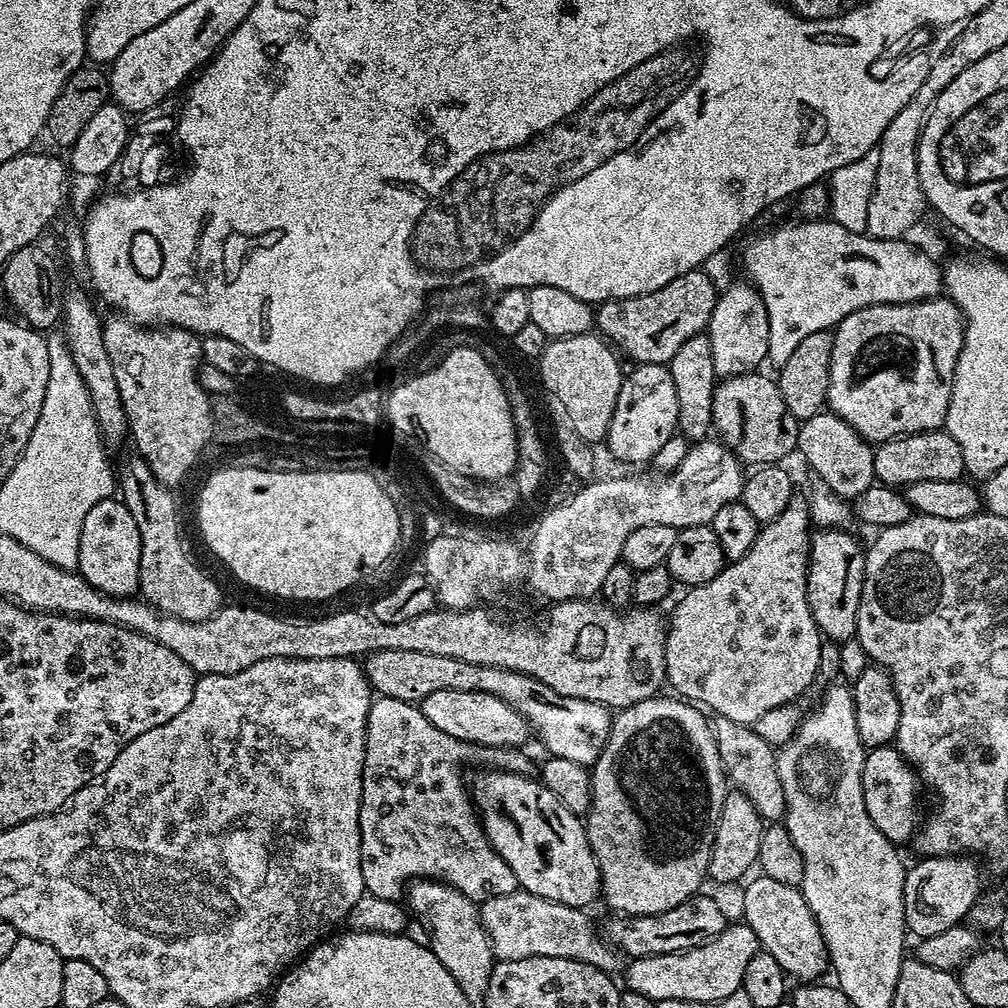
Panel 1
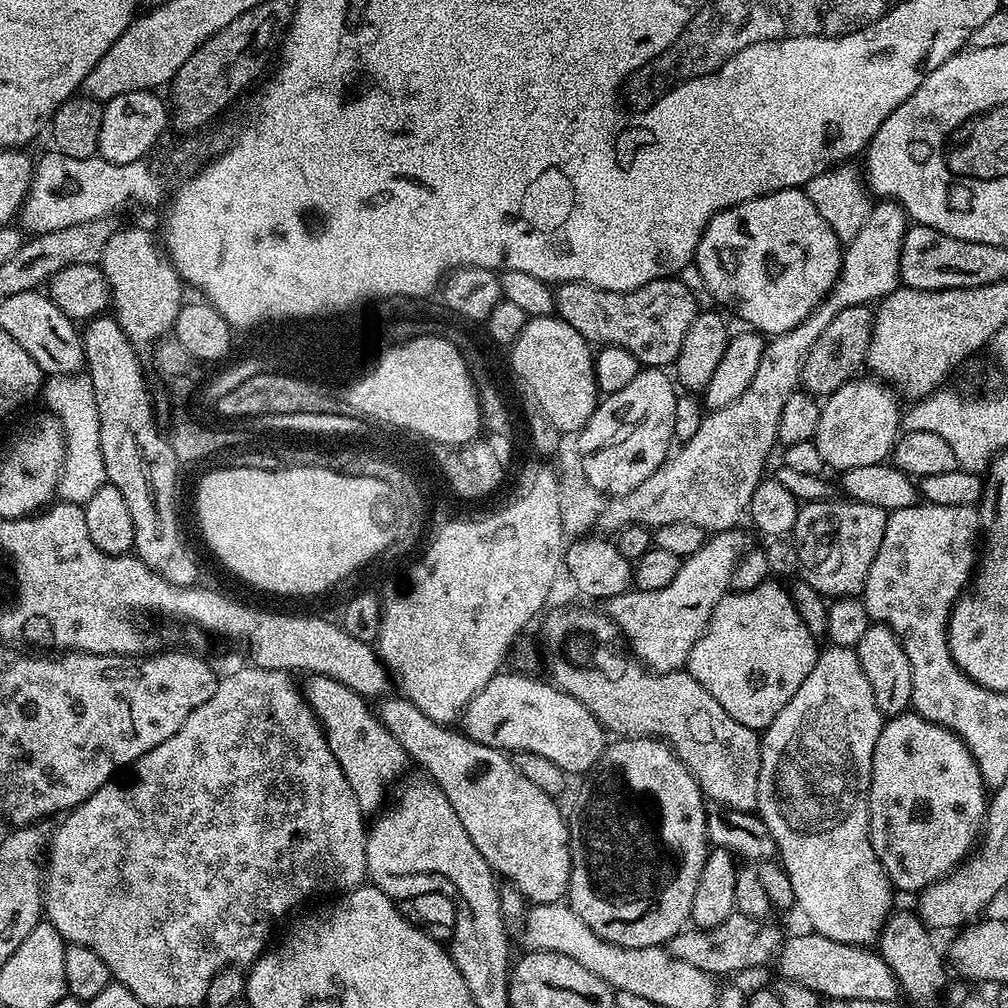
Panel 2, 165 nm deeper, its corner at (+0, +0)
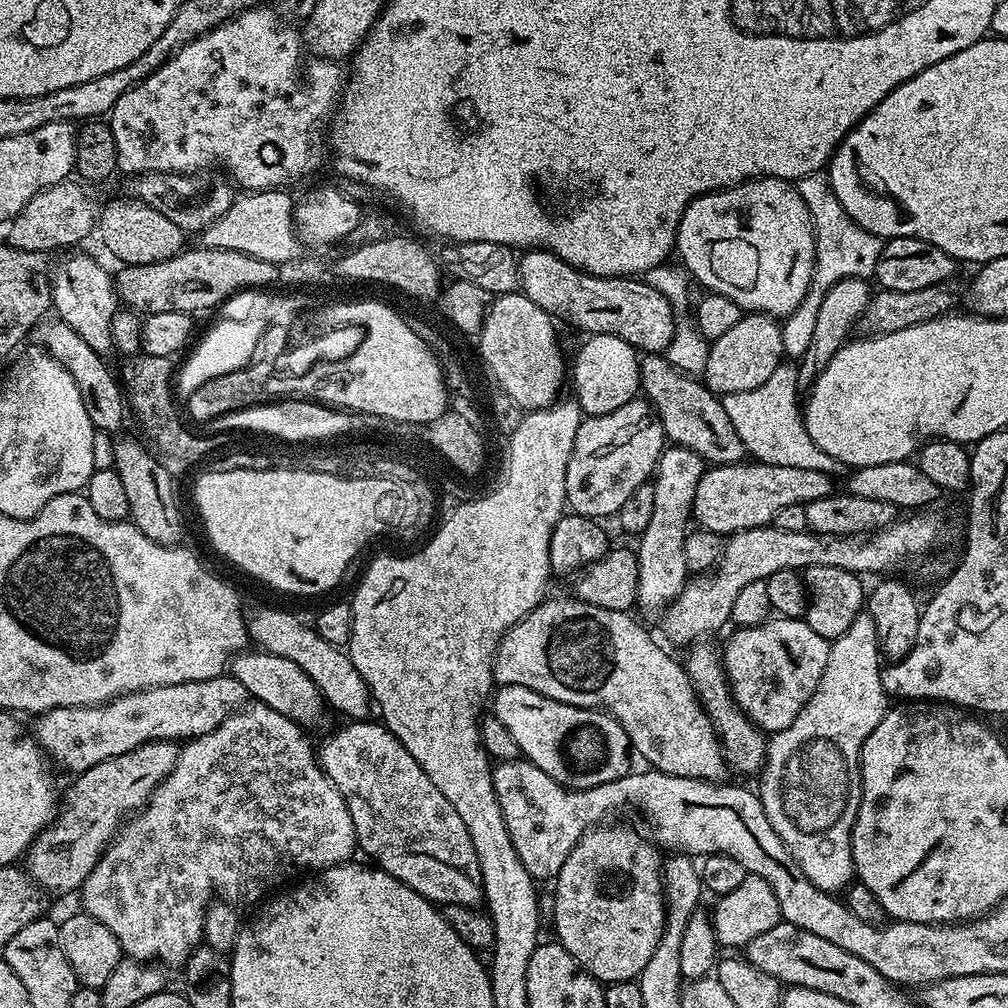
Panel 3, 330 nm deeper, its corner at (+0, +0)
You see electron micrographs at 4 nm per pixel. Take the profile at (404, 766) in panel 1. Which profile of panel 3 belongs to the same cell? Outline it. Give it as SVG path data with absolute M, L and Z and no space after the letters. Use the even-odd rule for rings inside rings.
M245 650L232 657L230 674L246 686L253 701L270 706L270 710L278 710L278 714L290 718L305 730L313 730L330 716L318 686L308 677L306 670L290 662L290 658L278 658L278 654L263 650Z

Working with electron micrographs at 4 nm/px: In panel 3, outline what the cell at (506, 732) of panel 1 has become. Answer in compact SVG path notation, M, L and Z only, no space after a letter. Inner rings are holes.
M500 686L490 700L491 711L518 742L523 759L546 770L565 788L593 788L627 776L634 753L626 730L614 717L595 708L579 708L546 698L526 686Z

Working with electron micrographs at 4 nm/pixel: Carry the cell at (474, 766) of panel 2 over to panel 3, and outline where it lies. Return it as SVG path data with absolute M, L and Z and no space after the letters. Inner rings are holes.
M256 608L246 616L249 641L257 649L278 654L278 658L290 658L297 666L302 666L306 674L324 695L325 705L333 713L341 712L349 721L359 722L369 719L374 712L372 693L369 692L362 674L354 670L354 662L341 645L326 642L316 633L311 623L303 624L292 612L284 608Z

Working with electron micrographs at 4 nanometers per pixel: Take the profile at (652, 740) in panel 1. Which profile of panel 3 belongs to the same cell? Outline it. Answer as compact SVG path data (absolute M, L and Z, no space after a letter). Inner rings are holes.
M604 822L599 826L590 828L585 836L574 846L570 852L570 858L562 862L562 870L554 877L556 884L556 897L552 900L552 924L556 927L555 939L563 946L572 957L580 963L580 967L585 972L589 972L595 980L599 980L601 985L617 984L623 980L636 980L640 972L650 962L650 954L659 946L664 929L664 877L662 875L662 855L661 849L647 835L635 832L632 828L627 828L624 824L612 824Z

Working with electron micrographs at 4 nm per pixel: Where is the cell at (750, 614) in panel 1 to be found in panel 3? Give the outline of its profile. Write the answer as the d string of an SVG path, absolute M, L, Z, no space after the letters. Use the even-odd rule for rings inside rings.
M784 616L769 618L765 620L763 624L759 624L758 626L736 628L733 633L733 636L728 640L728 645L723 645L722 655L724 658L724 672L728 675L728 685L732 687L732 696L736 700L736 705L742 709L743 712L745 712L745 714L747 714L747 716L749 716L749 718L765 732L765 734L786 730L786 726L790 726L790 722L794 722L794 718L798 718L798 714L804 709L808 700L814 694L816 687L822 678L822 674L826 670L830 642L826 638L822 638L822 634L814 634L814 630L810 630L810 626L804 619L792 619Z

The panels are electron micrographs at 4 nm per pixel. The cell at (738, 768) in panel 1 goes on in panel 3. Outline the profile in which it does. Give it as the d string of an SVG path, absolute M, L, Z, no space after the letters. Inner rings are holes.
M575 598L569 600L552 600L545 599L543 604L539 604L526 618L519 620L516 625L500 639L500 645L496 651L496 657L492 663L492 679L500 686L526 686L526 690L534 690L551 700L557 700L570 706L579 708L595 708L599 711L606 712L619 722L622 730L626 730L628 743L632 745L632 751L637 757L640 756L645 760L645 765L651 766L657 772L674 774L678 778L698 778L699 780L711 780L720 782L725 779L724 776L730 772L730 765L724 758L724 747L720 745L720 738L716 735L716 728L710 722L704 707L700 705L700 696L694 690L691 678L688 677L688 671L683 663L678 659L675 660L646 629L635 615L618 610L602 610L602 606L590 606L586 602Z

